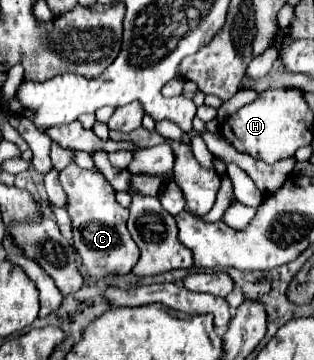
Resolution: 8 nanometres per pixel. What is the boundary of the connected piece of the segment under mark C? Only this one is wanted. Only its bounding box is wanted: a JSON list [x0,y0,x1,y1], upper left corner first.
[60,162,138,278]

